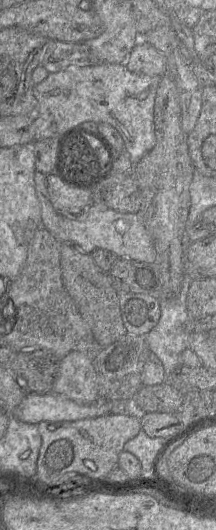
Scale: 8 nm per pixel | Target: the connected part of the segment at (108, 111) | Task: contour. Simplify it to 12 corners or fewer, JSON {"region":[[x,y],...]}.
{"region":[[69,67],[33,87],[57,136],[106,123],[131,162],[155,146],[160,77]]}

